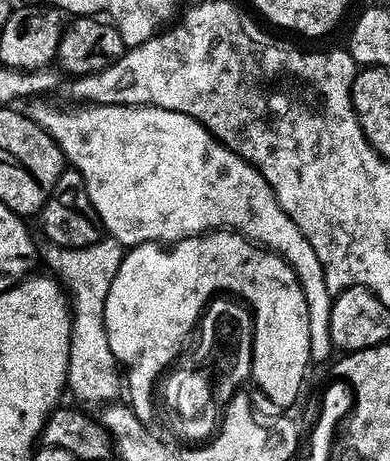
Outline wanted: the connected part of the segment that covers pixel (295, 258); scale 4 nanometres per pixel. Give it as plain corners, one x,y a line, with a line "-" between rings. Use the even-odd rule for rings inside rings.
49,100
30,101
28,103
30,106
27,107
28,116
31,120
35,120
35,124
39,124
39,128
43,128
53,137
55,144
59,144
66,163
72,169
77,170
79,176
83,176
83,184
87,196
91,200
91,208
95,208
98,223
108,237
114,238
123,248
136,248
145,242
172,244
181,238
189,239
192,234
204,234
214,228
224,228
242,234
256,245
265,247
266,250
272,250
276,257
284,260
292,268
297,282
303,288
308,361
310,363
325,361
328,363
330,361
329,353
334,353
335,350
331,340
331,308
335,295
327,288
327,280
323,280
323,264
319,264
319,256
315,256
315,248
311,248
311,240
307,240
307,236
303,236
303,232
299,232
299,224
295,224
295,220
291,220
291,216
287,216
287,212
283,212
283,208
279,208
279,200
275,196
271,184
267,184
267,180
263,180
263,176
250,162
245,162
238,154
231,152
231,148
224,146
206,126
199,124
199,120
195,120
183,112
171,112
167,108
158,106
94,106
92,104
69,104
66,110
60,110
59,107
52,106
51,103
45,101

